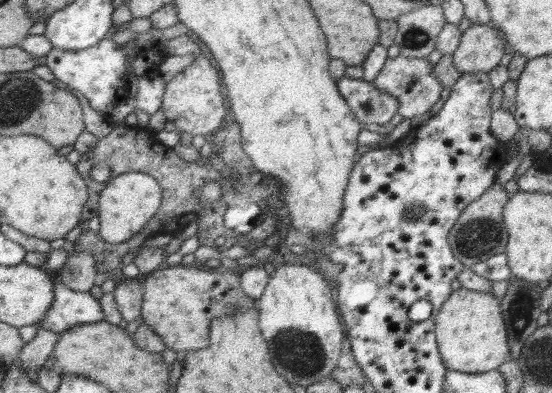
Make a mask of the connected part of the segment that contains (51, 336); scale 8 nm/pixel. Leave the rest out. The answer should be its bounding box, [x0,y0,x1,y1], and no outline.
[19,327,57,374]

